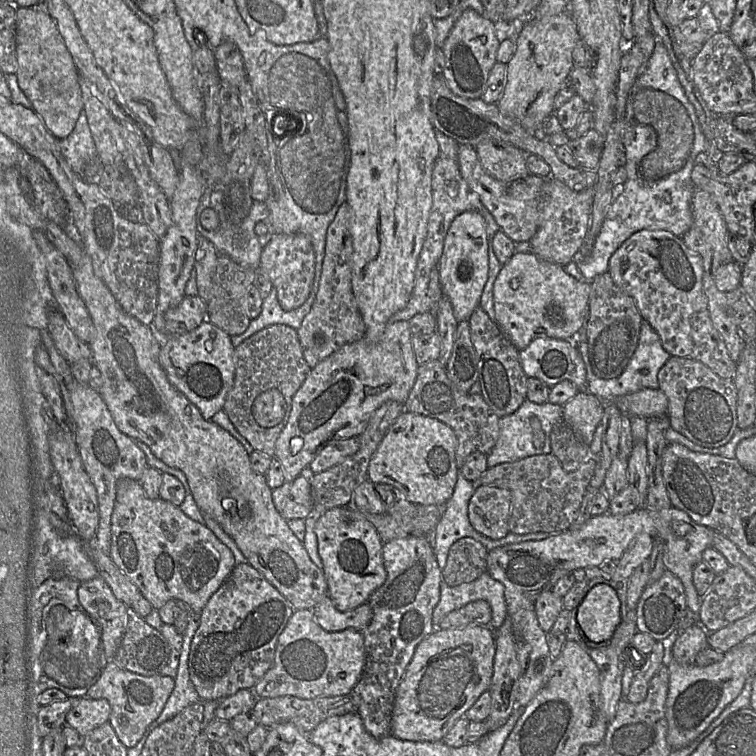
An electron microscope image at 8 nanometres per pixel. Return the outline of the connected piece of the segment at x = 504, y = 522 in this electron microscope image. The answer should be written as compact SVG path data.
M489 485L476 487L468 504L468 517L482 535L499 540L508 535L512 495L507 489Z

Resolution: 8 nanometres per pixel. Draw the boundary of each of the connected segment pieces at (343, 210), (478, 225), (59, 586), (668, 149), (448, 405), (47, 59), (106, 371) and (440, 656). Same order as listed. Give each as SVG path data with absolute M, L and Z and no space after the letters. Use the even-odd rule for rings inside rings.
M344 203L327 229L319 290L310 311L297 329L304 358L311 369L345 344L361 340L365 335L366 326L358 309L351 283L353 242L349 217L350 207Z
M466 211L454 219L444 240L438 270L443 295L450 300L456 320L469 321L475 308L480 306L489 274L486 222L480 213Z
M64 577L45 580L32 591L29 601L29 660L33 674L34 695L39 698L48 688L57 688L68 697L84 697L100 678L110 659L106 656L98 625L85 611L78 598L81 582Z
M657 40L644 71L629 90L622 143L627 180L608 210L591 254L586 258L577 254L572 261L590 282L608 272L611 257L634 233L665 230L681 238L693 222L691 200L695 187L691 171L696 156L707 151L707 141L668 51Z
M433 361L419 365L414 386L404 403L405 411L429 416L450 426L458 439L456 463L461 472L473 453L489 454L500 435L500 418L489 408L481 394L466 394L457 389L446 372L446 364Z
M20 7L16 13L18 84L46 128L58 139L73 131L83 100L79 72L55 20L43 7Z
M85 252L78 265L71 266L78 293L96 329L96 337L88 345L92 352L91 363L100 370L103 378L99 394L104 399L117 427L132 440L145 443L165 464L180 469L186 475L198 508L220 525L223 531L235 541L245 560L264 575L289 601L294 610L314 609L328 595L324 572L312 562L302 541L296 537L289 528L287 520L276 509L272 499L272 489L268 486L265 475L252 469L250 454L237 439L212 420L206 420L196 405L170 384L159 363L164 338L158 336L150 325L141 323L122 310L105 283L95 275L91 258L87 253ZM223 483L230 483L245 496L250 507L248 519L232 516L228 510L224 509L222 506Z
M489 626L435 629L417 646L396 690L391 735L413 742L443 741L482 693L489 690L495 653L495 633Z

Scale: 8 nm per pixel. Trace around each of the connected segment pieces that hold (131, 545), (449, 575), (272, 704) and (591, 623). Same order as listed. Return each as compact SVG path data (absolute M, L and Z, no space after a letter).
M130 478L120 479L117 483L116 503L111 517L110 557L128 579L137 586L141 595L148 600L153 609L160 609L169 600L181 600L190 606L193 614L201 612L211 595L222 585L237 564L231 550L222 543L205 524L192 520L183 513L179 506L169 501L161 498L150 499L146 495L140 482Z
M465 537L450 548L442 580L450 587L470 583L487 572L489 551L473 538Z
M353 691L342 696L318 697L315 699L301 699L294 696L258 697L252 713L257 724L263 725L266 728L271 728L277 724L291 723L301 733L308 735L319 723L330 717L357 712L353 697Z
M596 584L577 608L577 619L594 642L610 640L622 622L620 598L610 585Z

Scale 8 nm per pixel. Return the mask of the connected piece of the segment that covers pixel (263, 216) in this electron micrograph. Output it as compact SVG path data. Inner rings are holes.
M259 201L253 202L249 215L238 227L220 219L217 229L204 228L200 219L196 220L196 227L200 235L214 244L219 254L225 254L251 268L259 267L262 252L274 233L270 223L270 210L265 202ZM259 221L263 221L268 227L268 232L262 236L255 233L255 225Z

